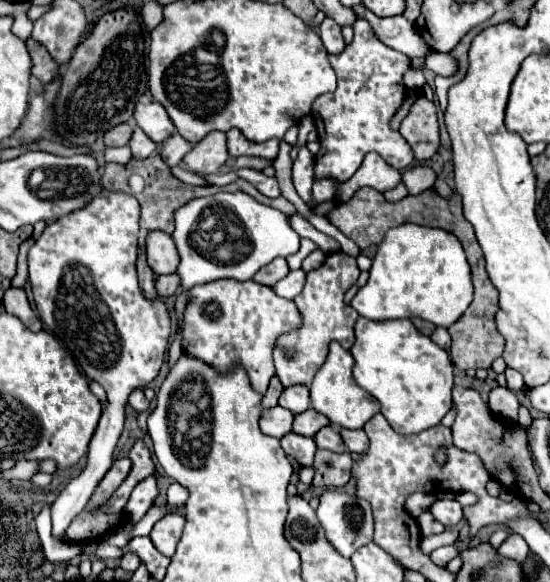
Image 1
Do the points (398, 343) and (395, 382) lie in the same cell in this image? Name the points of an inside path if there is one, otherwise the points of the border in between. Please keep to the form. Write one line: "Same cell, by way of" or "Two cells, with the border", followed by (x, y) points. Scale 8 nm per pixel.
Same cell, by way of (388, 362)

